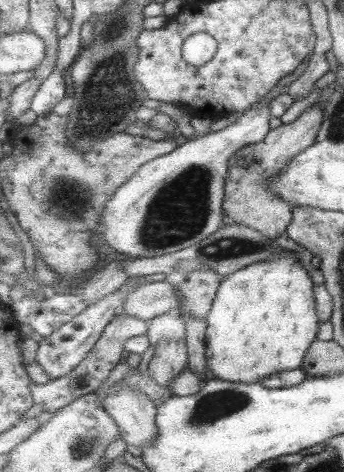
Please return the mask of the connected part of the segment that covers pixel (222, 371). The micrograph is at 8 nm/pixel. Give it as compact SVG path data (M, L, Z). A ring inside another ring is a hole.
M287 250L285 255L281 256L278 260L251 264L225 277L224 282L221 284L219 295L216 297L215 306L211 310L211 314L207 316L207 321L209 322L207 361L209 368L216 378L234 383L263 383L266 378L272 377L280 372L303 368L308 353L312 348L312 344L319 339L320 325L323 322L319 315L319 301L316 300L315 288L316 284L314 284L314 280L312 280L312 276L310 276L308 270L302 265L299 253L291 250Z

